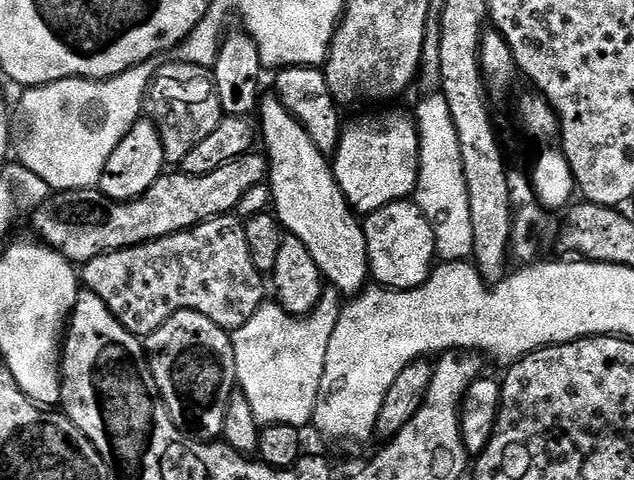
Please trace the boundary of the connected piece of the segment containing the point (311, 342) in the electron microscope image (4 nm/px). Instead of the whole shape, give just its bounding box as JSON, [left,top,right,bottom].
[232,288,342,427]

